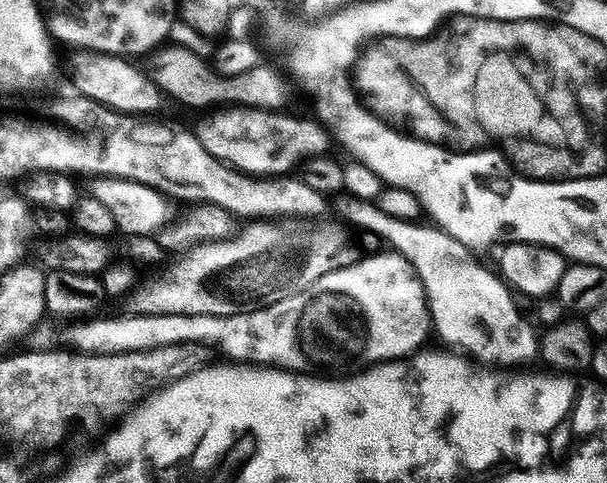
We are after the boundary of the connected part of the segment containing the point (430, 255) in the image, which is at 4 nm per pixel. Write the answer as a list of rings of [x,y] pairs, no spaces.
[[[340,192],[331,199],[330,210],[342,221],[377,234],[382,241],[392,245],[389,247],[395,253],[406,256],[420,277],[428,301],[430,326],[435,337],[437,334],[444,341],[441,343],[465,352],[479,363],[491,364],[496,368],[512,368],[508,366],[537,357],[538,334],[532,331],[533,323],[528,323],[520,315],[508,283],[495,269],[487,270],[472,255],[475,253],[469,246],[454,240],[454,236],[435,224],[419,226],[419,221],[387,215],[371,198]]]

